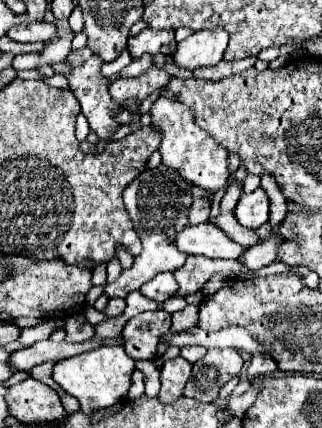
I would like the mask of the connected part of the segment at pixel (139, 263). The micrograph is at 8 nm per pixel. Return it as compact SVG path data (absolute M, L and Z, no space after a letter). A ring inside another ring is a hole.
M155 166L141 172L123 192L125 208L135 224L135 230L143 242L141 256L135 258L135 264L129 270L123 270L121 276L113 284L105 284L105 294L109 298L125 298L129 292L139 290L145 282L155 278L159 272L173 272L181 268L187 260L187 254L181 254L177 246L173 246L171 234L179 234L185 226L189 226L189 218L185 218L185 210L189 210L193 196L189 194L191 182L185 182L179 174L173 174L169 166Z

